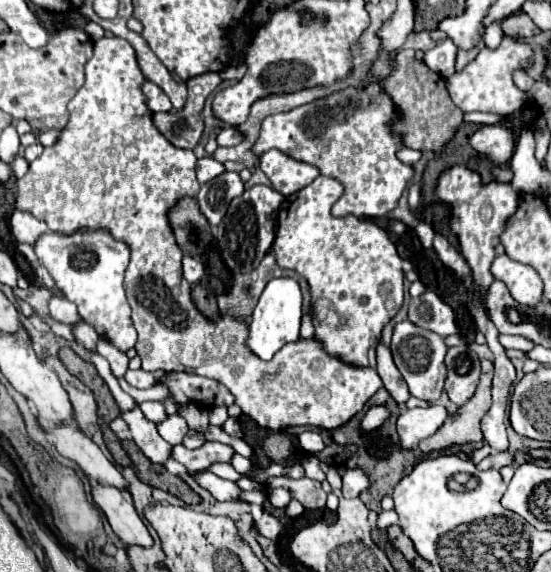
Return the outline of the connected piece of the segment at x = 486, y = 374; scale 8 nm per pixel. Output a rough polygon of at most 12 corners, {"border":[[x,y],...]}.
{"border":[[482,360],[474,396],[420,440],[424,454],[482,440],[480,420],[492,406],[492,362]]}

